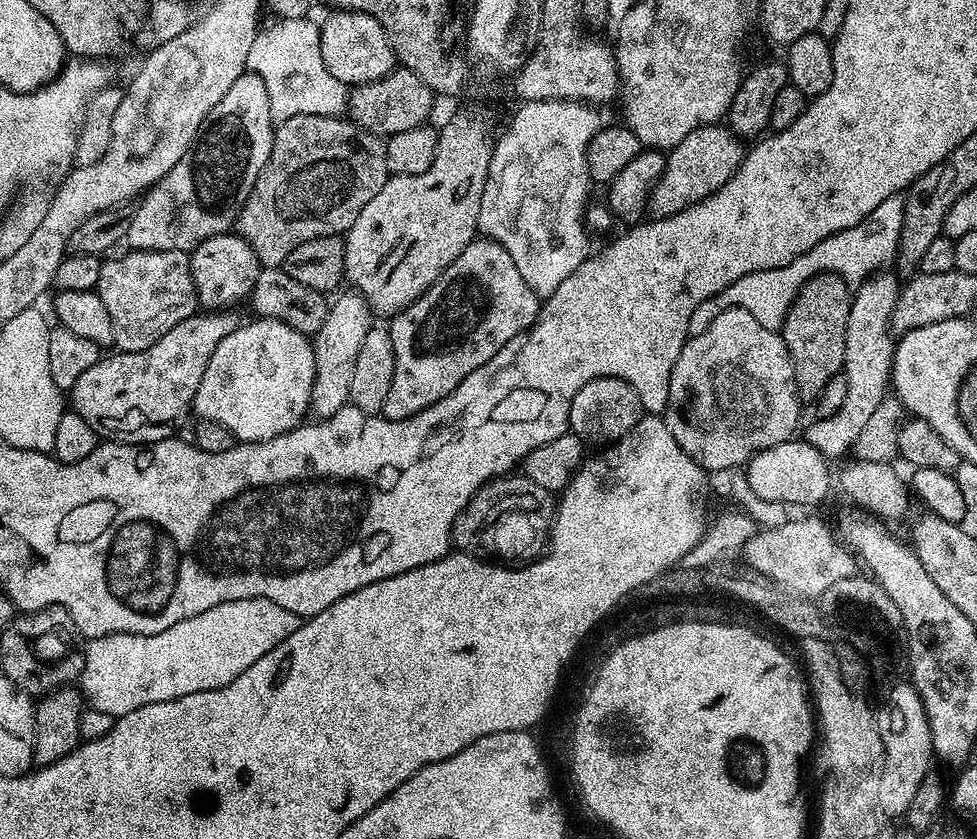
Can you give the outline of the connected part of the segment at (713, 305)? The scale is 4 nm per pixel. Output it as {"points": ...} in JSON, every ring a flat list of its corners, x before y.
{"points":[[891,196,875,210,870,210,870,214,866,214,866,218,858,222,858,226,842,230,838,235,818,242,818,246,806,250,806,254,794,258,794,262,778,266,774,270,762,270,738,278,738,282,726,286,726,290,702,302,702,306,698,306,694,314,690,314,688,336,702,334,702,330,706,330,706,326,710,326,710,322,714,322,714,318,718,318,718,314,722,314,722,310,727,308,750,310,750,314,754,314,754,318,758,318,758,322,762,322,766,330,780,332,794,298,800,293,800,287,812,276,817,276,820,272,833,272,835,276,840,276,846,281,863,282,869,276,881,271,887,265,884,263,887,260,889,263,898,250,903,217,904,196]]}

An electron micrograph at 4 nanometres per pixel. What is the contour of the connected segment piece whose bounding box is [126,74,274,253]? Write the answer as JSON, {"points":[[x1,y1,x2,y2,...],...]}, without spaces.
{"points":[[245,74,226,90,222,102,210,110,202,122,200,134,192,149,166,174,143,193,142,199,131,213,132,221,126,237,129,249,137,252,146,250,182,250,191,253,206,238,229,231,236,223,236,216,242,210,246,198,252,192,258,174,266,166,272,149,274,121,270,114,270,98,266,94,264,79,255,74]]}

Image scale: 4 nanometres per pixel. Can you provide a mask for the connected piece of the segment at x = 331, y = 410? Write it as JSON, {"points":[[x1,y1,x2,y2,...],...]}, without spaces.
{"points":[[355,290,347,291,341,291,335,297,337,300,331,301,326,322,322,322,322,330,318,330,316,335,311,337,316,373,310,412,316,418,332,416,349,403,350,385,354,378,354,365,358,362,358,350,362,347,366,334,374,327,374,313,368,307,368,301]]}

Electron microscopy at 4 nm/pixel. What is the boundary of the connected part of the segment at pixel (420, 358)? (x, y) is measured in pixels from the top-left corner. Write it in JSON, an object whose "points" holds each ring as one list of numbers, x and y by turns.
{"points":[[472,240,416,301,391,317,387,329,394,342,394,382,382,415,405,420,446,398,466,374,490,362,510,338,527,332,541,303,498,241]]}

